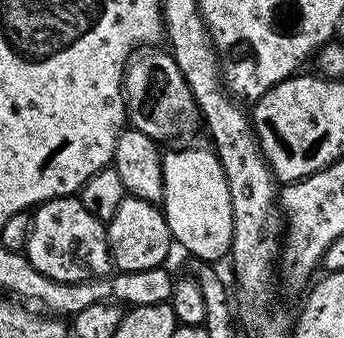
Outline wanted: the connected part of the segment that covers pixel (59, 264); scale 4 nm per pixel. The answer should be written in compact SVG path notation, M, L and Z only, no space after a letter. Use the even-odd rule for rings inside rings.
M75 195L52 198L35 207L24 253L34 268L62 283L104 278L114 268L109 255L107 225L92 215L85 202Z

